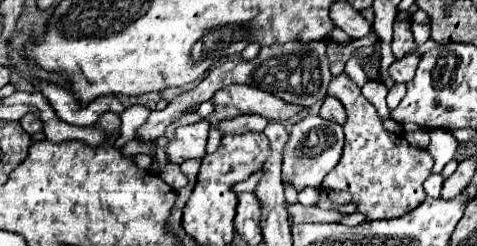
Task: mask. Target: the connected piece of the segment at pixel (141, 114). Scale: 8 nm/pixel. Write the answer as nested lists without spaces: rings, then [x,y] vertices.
[[[131,105],[121,113],[121,137],[115,141],[117,147],[125,145],[127,141],[131,141],[137,133],[137,129],[149,119],[149,111],[153,111],[147,105]]]

